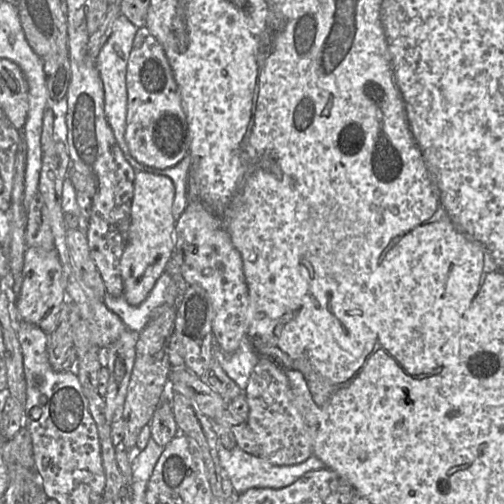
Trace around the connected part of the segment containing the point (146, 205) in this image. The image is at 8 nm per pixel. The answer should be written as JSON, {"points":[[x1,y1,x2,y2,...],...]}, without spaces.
{"points":[[136,171,131,206,129,241,121,257,120,272,124,282,123,297,131,305,142,303,158,278,167,270,175,249,175,219,172,208,175,186,166,176]]}

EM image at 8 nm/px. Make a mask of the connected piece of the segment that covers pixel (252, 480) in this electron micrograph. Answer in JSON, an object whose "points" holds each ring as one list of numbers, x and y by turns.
{"points":[[219,445,219,462,236,494,251,488,280,489,293,484,305,473,324,469,325,464,315,456,297,465,278,466,236,447,227,450]]}

